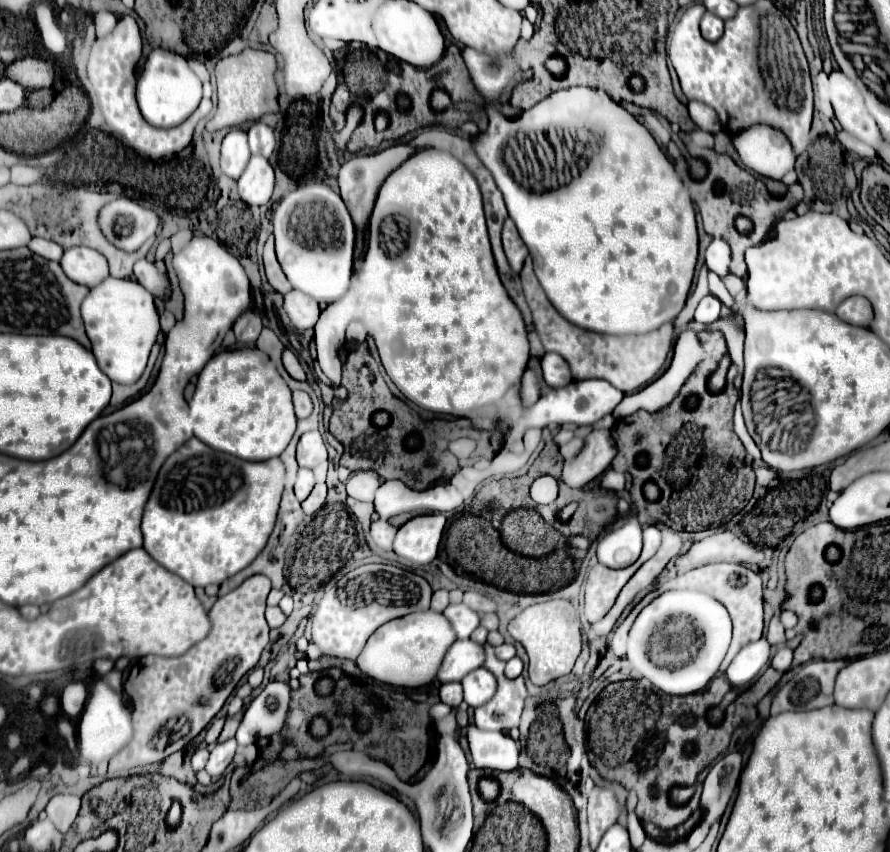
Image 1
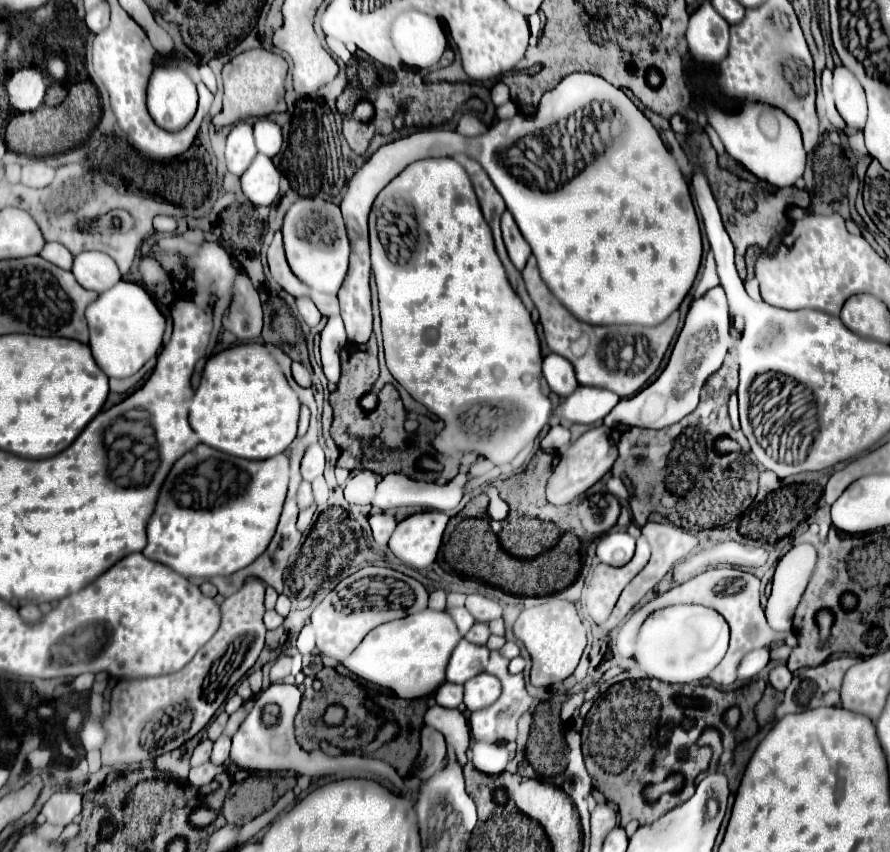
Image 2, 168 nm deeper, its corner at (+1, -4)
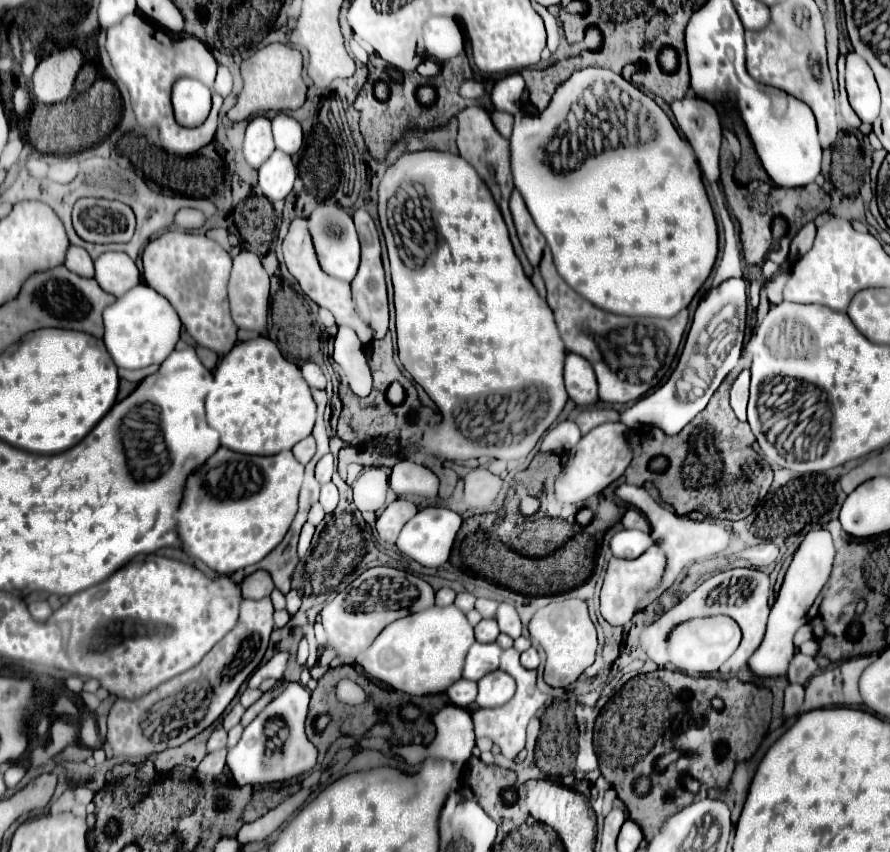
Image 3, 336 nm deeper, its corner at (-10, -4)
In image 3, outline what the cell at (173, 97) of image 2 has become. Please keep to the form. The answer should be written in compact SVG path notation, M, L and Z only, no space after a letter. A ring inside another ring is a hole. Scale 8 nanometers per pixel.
M179 78L173 84L171 104L173 104L175 120L181 126L195 128L205 122L205 118L211 110L211 92L199 80Z

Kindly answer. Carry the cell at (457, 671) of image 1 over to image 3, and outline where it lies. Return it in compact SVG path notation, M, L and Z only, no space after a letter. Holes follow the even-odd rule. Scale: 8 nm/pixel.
M475 642L465 658L465 668L463 668L463 678L467 680L481 680L485 674L493 672L499 668L499 658L501 658L501 648L493 644L479 644Z

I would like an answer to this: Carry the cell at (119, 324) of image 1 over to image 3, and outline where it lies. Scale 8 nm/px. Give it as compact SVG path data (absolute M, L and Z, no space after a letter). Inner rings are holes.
M137 284L127 294L117 298L111 306L103 312L105 322L105 336L103 342L107 352L111 354L117 368L139 370L151 364L163 364L163 360L173 352L179 334L181 334L181 320L167 298L157 294L147 284Z

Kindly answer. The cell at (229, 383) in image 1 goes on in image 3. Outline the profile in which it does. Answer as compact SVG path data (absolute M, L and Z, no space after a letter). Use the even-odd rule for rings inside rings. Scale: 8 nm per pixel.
M259 336L247 342L239 342L227 356L219 360L215 368L215 381L214 370L209 372L213 374L213 382L203 402L205 422L217 434L221 446L227 446L229 450L241 454L273 456L279 454L281 450L291 450L299 440L311 434L315 424L315 402L311 398L311 388L303 380L300 366L283 358L273 340Z

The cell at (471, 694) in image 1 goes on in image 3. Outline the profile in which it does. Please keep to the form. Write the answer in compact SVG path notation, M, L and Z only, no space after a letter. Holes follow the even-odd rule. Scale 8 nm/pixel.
M495 670L487 674L483 680L479 680L479 694L477 694L477 706L479 708L497 708L507 704L509 698L515 694L515 680L503 672Z

